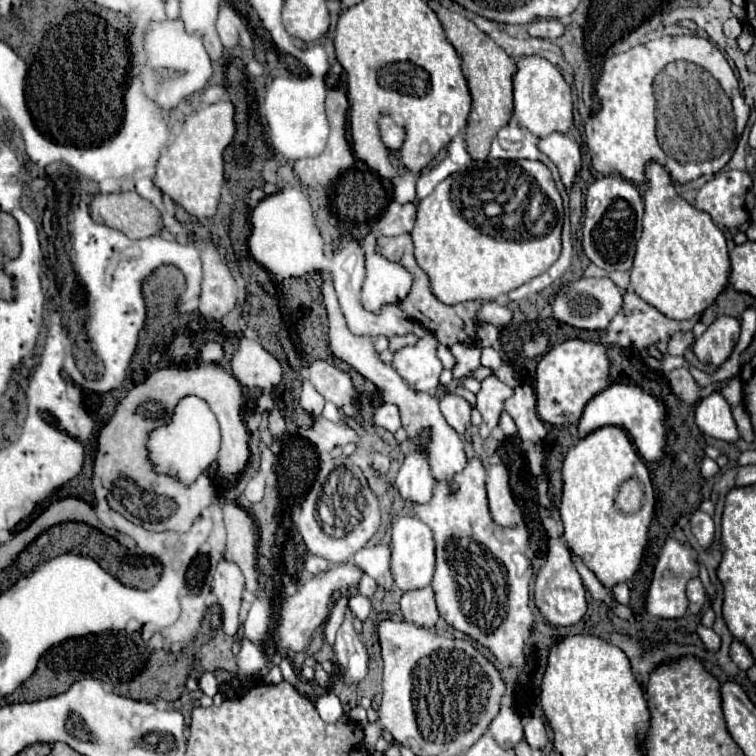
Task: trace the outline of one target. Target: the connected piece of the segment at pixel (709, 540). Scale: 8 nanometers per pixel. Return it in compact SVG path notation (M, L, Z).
M694 512L692 518L690 518L690 526L692 526L692 532L694 532L698 544L702 548L710 550L712 544L714 544L714 534L716 534L712 518L708 514L704 514L704 512Z

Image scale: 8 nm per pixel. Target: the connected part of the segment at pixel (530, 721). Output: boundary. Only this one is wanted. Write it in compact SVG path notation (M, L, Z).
M531 715L522 718L524 726L524 738L534 748L544 748L548 744L548 732L546 732L546 720L542 716Z

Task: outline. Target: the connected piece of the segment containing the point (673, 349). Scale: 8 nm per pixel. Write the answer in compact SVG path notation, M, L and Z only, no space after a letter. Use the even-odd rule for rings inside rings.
M692 332L690 334L674 334L674 338L668 342L668 354L670 356L680 356L692 342Z

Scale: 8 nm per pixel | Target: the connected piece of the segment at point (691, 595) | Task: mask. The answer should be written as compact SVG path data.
M694 578L688 582L688 590L686 590L686 596L688 596L688 602L690 602L690 612L692 614L698 614L706 602L706 590L700 582L700 578Z

